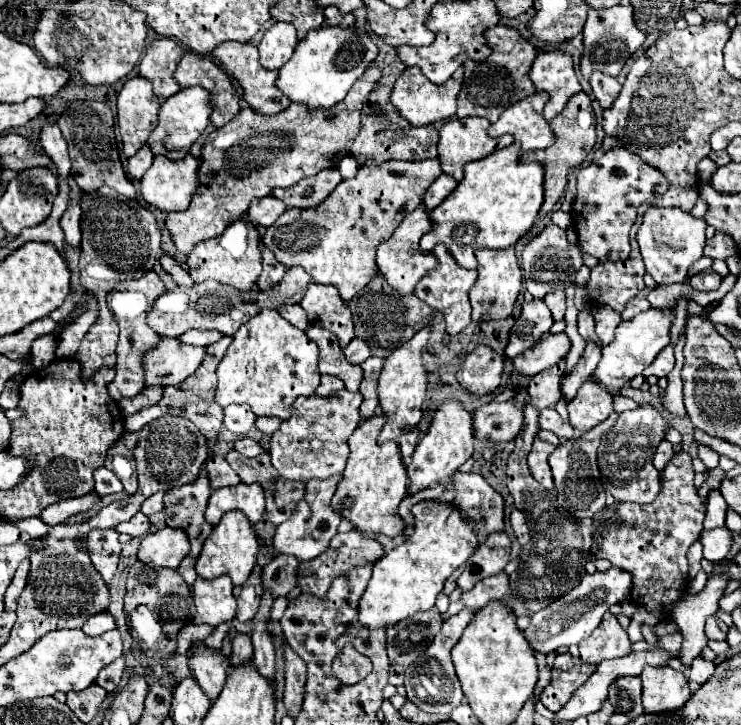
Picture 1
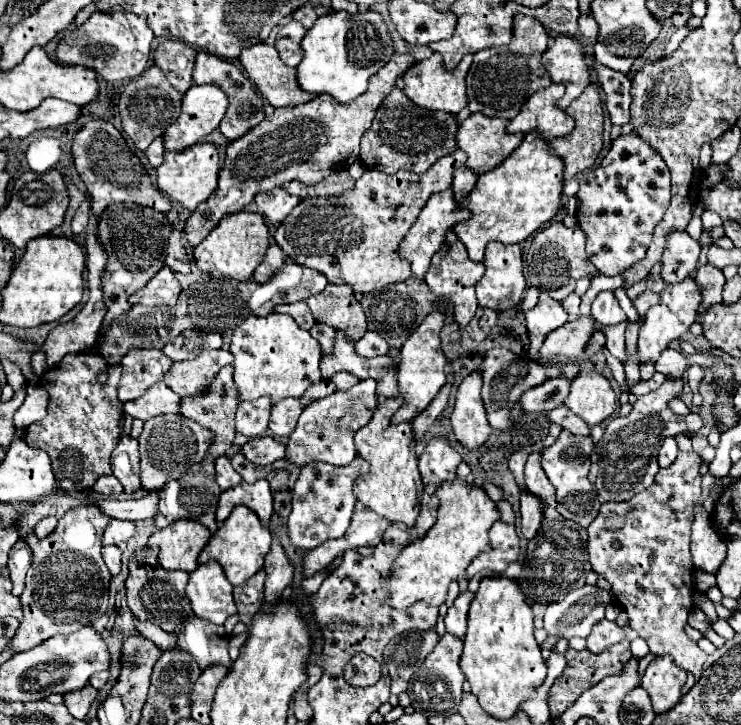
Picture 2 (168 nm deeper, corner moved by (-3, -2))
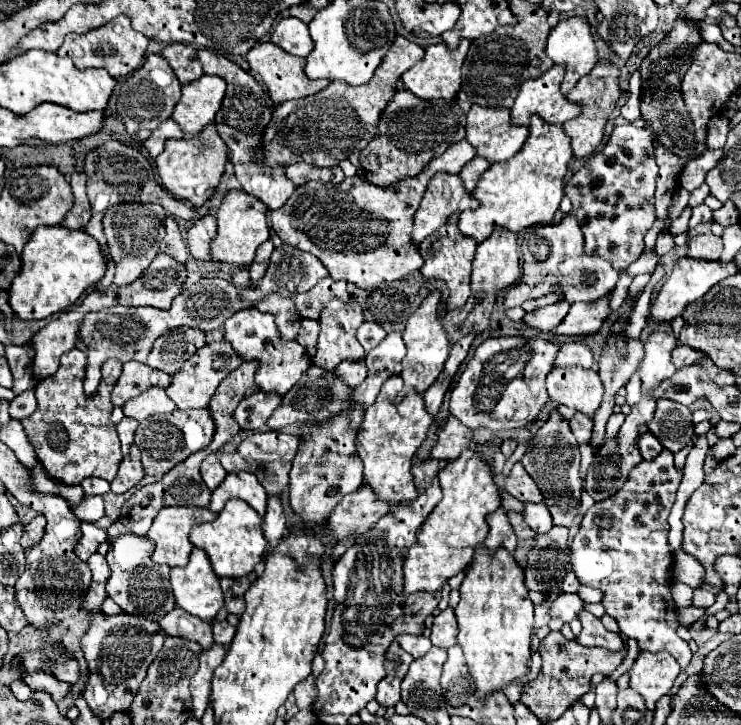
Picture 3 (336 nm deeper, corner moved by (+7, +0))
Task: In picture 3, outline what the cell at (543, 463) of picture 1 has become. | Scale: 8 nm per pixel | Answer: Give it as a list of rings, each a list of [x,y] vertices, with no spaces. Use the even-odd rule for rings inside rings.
[[[517,462],[511,470],[511,474],[505,478],[505,486],[503,486],[511,496],[515,496],[521,502],[543,502],[541,498],[541,490],[537,488],[537,484],[533,482],[533,478],[529,478],[529,474],[525,472],[523,464]]]

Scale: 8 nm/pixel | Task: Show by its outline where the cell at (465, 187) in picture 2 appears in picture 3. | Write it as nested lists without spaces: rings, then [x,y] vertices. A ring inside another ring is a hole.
[[[473,158],[471,162],[467,162],[467,164],[463,166],[463,170],[459,172],[459,178],[463,180],[463,184],[465,184],[465,188],[467,188],[469,192],[477,186],[479,176],[481,176],[489,166],[491,166],[491,164],[485,162],[485,158]]]

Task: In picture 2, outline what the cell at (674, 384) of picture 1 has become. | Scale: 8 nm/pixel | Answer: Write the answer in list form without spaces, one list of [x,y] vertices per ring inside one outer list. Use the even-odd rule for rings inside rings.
[[[709,262],[703,264],[701,268],[697,268],[697,284],[703,290],[703,302],[699,306],[699,314],[711,304],[717,304],[721,300],[721,292],[723,292],[723,284],[725,284],[725,276],[721,272],[721,268],[711,266]]]

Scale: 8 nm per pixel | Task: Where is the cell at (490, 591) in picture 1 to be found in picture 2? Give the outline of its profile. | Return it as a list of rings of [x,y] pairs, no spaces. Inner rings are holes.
[[[461,592],[457,596],[457,600],[453,602],[453,606],[449,608],[447,616],[445,616],[445,630],[455,636],[455,638],[465,638],[467,632],[467,610],[469,610],[469,602],[473,600],[471,592]]]

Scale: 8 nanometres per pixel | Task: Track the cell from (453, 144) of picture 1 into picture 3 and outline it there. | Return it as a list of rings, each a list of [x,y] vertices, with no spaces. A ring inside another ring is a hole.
[[[473,104],[467,112],[465,140],[475,148],[477,156],[491,164],[515,156],[527,134],[525,126],[511,124],[507,108],[481,108]]]

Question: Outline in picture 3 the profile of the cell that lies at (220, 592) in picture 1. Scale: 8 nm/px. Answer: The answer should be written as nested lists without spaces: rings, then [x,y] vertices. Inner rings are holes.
[[[201,548],[191,552],[189,564],[171,570],[171,588],[177,606],[205,622],[211,622],[223,608],[223,592],[207,554]]]

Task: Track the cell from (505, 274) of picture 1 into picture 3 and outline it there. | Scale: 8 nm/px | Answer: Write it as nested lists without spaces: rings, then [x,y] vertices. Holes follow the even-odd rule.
[[[499,230],[477,246],[471,274],[473,292],[497,294],[511,288],[519,278],[517,238]]]

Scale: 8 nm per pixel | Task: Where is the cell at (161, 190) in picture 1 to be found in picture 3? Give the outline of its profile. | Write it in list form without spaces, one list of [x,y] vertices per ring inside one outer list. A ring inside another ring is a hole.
[[[211,122],[209,126],[203,128],[199,140],[187,140],[187,138],[167,140],[165,150],[155,158],[155,164],[157,164],[161,184],[173,198],[187,200],[193,206],[203,206],[219,184],[219,178],[225,170],[225,160],[227,160],[227,146],[217,136],[215,124]]]

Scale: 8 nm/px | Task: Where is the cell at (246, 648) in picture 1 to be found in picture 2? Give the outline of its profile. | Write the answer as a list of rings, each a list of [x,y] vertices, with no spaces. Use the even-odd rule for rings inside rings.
[[[247,632],[229,636],[229,656],[231,656],[231,660],[235,660],[239,656],[239,648],[245,644],[245,640],[247,640]]]

